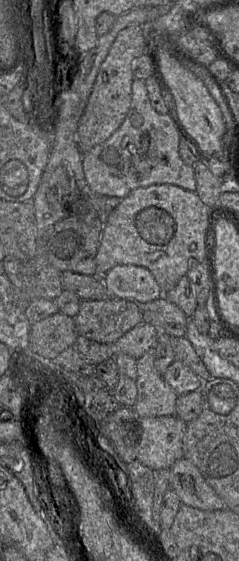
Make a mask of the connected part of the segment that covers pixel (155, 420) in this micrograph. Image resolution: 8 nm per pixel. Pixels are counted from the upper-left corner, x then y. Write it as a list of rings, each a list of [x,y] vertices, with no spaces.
[[[176,415],[139,417],[136,460],[156,471],[170,468],[183,458],[183,438],[187,423]]]

